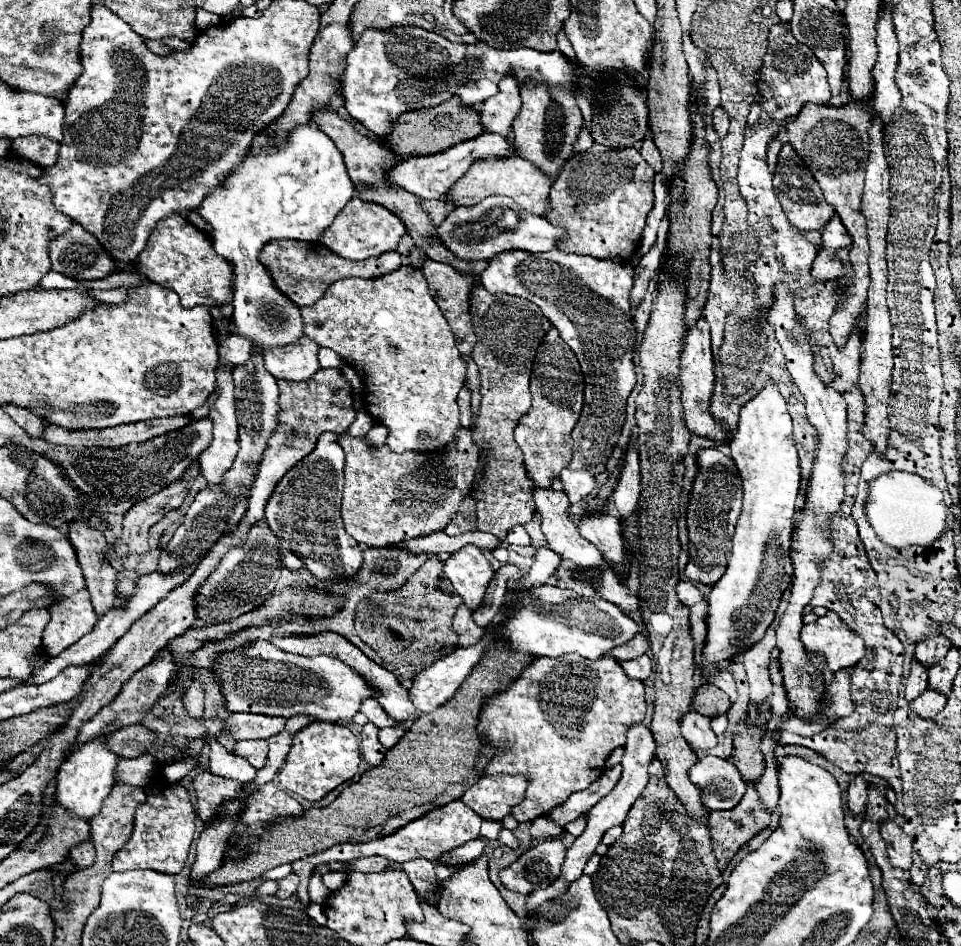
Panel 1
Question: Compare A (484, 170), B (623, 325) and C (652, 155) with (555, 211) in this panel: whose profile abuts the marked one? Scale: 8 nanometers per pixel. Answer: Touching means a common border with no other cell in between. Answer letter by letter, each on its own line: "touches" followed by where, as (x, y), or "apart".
A: touches (547, 197)
B: touches (591, 256)
C: touches (646, 161)

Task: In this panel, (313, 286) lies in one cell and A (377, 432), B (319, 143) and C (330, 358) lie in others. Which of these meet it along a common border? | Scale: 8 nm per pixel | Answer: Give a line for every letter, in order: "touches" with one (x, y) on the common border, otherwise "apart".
A: apart
B: touches (271, 272)
C: apart

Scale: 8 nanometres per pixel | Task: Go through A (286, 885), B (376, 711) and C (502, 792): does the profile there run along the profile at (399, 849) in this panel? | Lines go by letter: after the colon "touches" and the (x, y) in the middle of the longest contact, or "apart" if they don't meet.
A: touches (299, 880)
B: apart
C: touches (471, 808)

